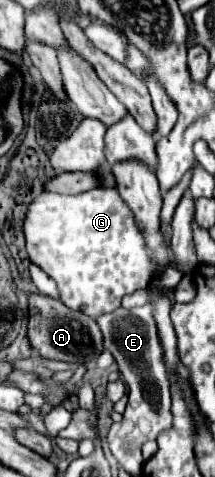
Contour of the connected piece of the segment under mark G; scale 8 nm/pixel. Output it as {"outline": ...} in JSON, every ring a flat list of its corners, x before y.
{"outline":[[93,188,75,196,39,194,27,208,23,234,29,260,55,280,61,302,87,316,113,312,121,306,125,294,145,288,151,280,149,248,133,220,133,212,115,188]]}

